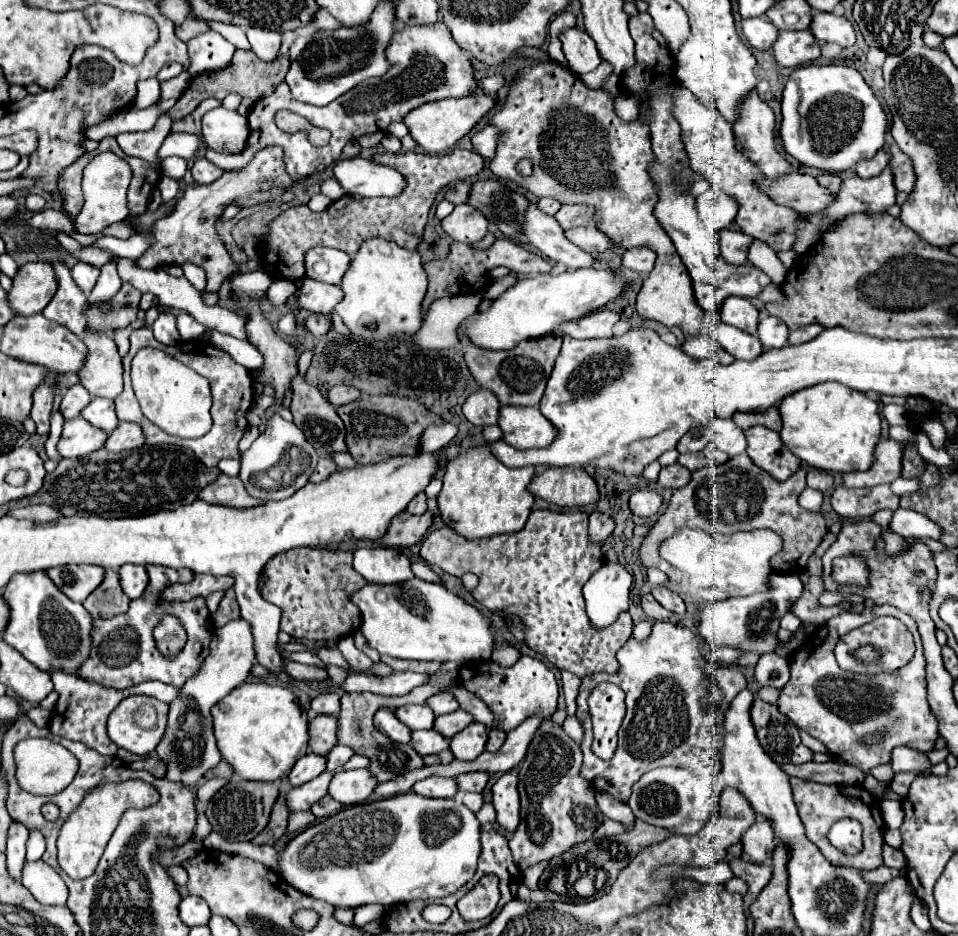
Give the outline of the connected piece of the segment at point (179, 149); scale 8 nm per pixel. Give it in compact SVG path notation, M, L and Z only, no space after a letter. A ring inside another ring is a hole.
M168 134L168 138L162 142L158 156L160 156L160 162L174 154L188 160L196 154L198 146L204 146L204 140L196 134Z

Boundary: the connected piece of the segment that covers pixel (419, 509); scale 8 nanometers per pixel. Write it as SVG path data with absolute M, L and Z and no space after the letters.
M424 492L416 494L416 496L412 498L412 502L408 504L406 510L412 512L412 514L424 514L424 512L426 512L426 494L424 494Z

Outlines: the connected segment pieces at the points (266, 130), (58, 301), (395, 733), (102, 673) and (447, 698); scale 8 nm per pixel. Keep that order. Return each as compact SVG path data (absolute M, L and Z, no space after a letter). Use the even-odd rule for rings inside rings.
M444 22L436 24L418 24L418 26L406 26L404 30L396 30L388 48L386 48L386 60L390 64L390 70L376 80L366 80L364 84L358 84L356 88L348 90L344 96L336 98L332 104L316 108L310 104L294 102L290 96L290 90L286 84L280 84L274 94L260 98L254 102L250 114L248 114L248 126L250 126L250 138L246 142L246 148L242 154L236 154L234 158L212 154L208 150L208 160L220 166L222 170L238 172L240 168L248 166L252 156L266 146L282 146L284 150L284 164L286 172L292 176L292 180L304 180L312 174L324 172L330 164L338 162L342 158L342 148L358 140L364 134L370 132L384 132L392 122L402 122L404 116L434 100L444 98L462 98L476 92L476 80L474 80L474 66L468 58L468 54L454 42L452 34L448 32L448 26ZM278 110L290 110L294 114L304 116L310 124L318 128L330 130L330 142L322 148L316 148L308 142L304 134L286 134L274 124L274 114Z
M52 262L56 276L58 276L58 292L52 298L52 302L44 308L44 316L48 320L54 320L62 326L66 326L70 332L74 334L82 334L86 328L86 316L84 316L84 308L86 308L86 296L80 292L80 288L76 286L76 282L70 276L70 270L64 264Z
M380 708L376 714L374 714L374 724L376 728L386 734L390 740L394 742L400 742L400 744L406 744L410 742L410 728L406 724L402 724L396 714L390 710L390 708Z
M148 566L146 570L150 576L150 584L140 598L130 602L130 608L126 614L120 614L120 616L114 616L108 620L98 618L92 622L90 656L80 666L80 672L76 672L78 678L96 682L106 688L128 688L132 684L140 684L140 682L148 682L148 680L160 680L164 684L182 686L202 666L202 662L208 654L212 632L214 632L210 612L206 608L204 598L192 598L188 602L178 602L178 600L168 602L162 598L164 588L178 584L178 582L192 580L192 572L186 568L172 570L172 568L164 568L164 566ZM164 614L178 616L188 632L188 642L186 642L184 650L178 656L174 656L172 660L166 660L164 656L160 656L160 652L154 646L154 638L152 638L152 630L160 622L160 616L164 616Z
M442 692L438 696L432 696L428 702L426 702L436 716L440 714L450 714L450 712L456 712L460 708L460 704L456 702L456 698L450 694L450 692Z

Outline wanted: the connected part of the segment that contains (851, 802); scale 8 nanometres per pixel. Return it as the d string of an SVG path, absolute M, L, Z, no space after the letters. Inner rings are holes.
M792 778L792 790L794 790L794 802L798 808L798 816L806 828L806 838L818 846L818 850L824 854L824 858L836 866L852 866L860 870L872 870L882 864L882 832L884 832L884 820L878 808L878 800L864 790L862 786L824 786L800 778ZM842 818L854 818L862 822L864 826L864 848L856 856L848 856L838 852L830 842L828 842L828 830L836 820Z

